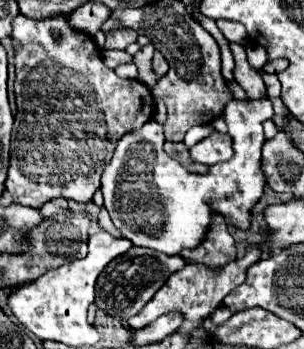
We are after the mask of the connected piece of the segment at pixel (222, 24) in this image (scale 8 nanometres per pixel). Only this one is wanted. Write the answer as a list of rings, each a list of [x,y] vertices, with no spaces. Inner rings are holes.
[[[221,19],[221,21],[217,21],[217,27],[219,27],[221,33],[227,37],[227,41],[245,43],[245,39],[247,39],[245,27],[243,27],[241,23],[237,23],[237,21],[225,21],[225,19]]]

